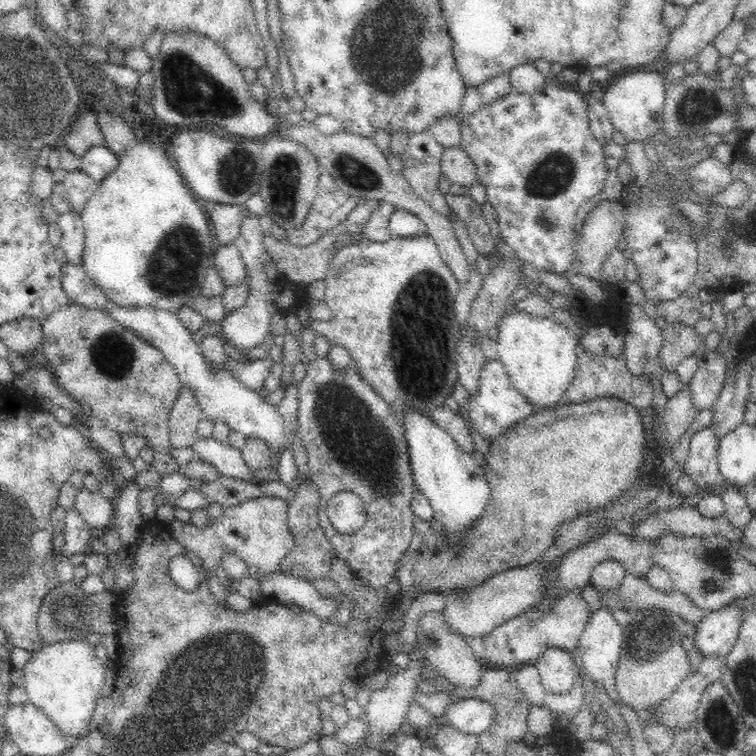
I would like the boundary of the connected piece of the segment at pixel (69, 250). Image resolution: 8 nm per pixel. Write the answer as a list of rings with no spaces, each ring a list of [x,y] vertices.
[[[72,210],[59,216],[59,246],[65,252],[68,264],[81,264],[84,250],[84,229],[79,213]]]

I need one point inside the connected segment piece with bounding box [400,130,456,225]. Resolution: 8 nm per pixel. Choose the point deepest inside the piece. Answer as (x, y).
(421, 160)

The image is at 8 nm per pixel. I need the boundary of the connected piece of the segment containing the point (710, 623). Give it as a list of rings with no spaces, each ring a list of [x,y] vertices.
[[[733,601],[718,610],[709,611],[696,625],[694,640],[704,655],[728,655],[746,622],[746,609]]]

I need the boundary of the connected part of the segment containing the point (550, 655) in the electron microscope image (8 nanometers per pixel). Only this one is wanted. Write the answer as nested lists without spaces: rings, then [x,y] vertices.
[[[551,646],[533,662],[547,694],[565,695],[577,680],[577,670],[570,651]]]

